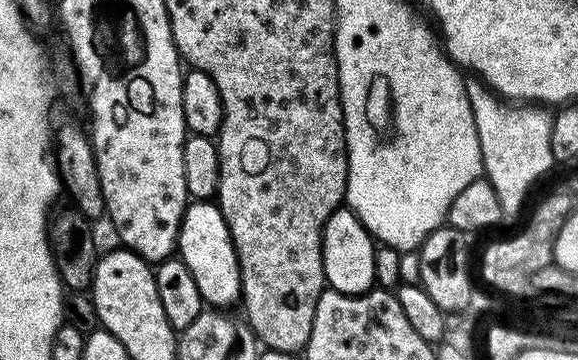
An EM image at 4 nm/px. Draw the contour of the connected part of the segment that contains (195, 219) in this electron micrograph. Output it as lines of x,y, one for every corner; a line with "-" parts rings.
194,201
187,206
176,251
184,265
192,269
192,277
196,277
196,285
200,285
200,293
207,304
226,309
229,303
239,302
242,274
238,268
234,242
230,240
230,226
224,221
217,202

